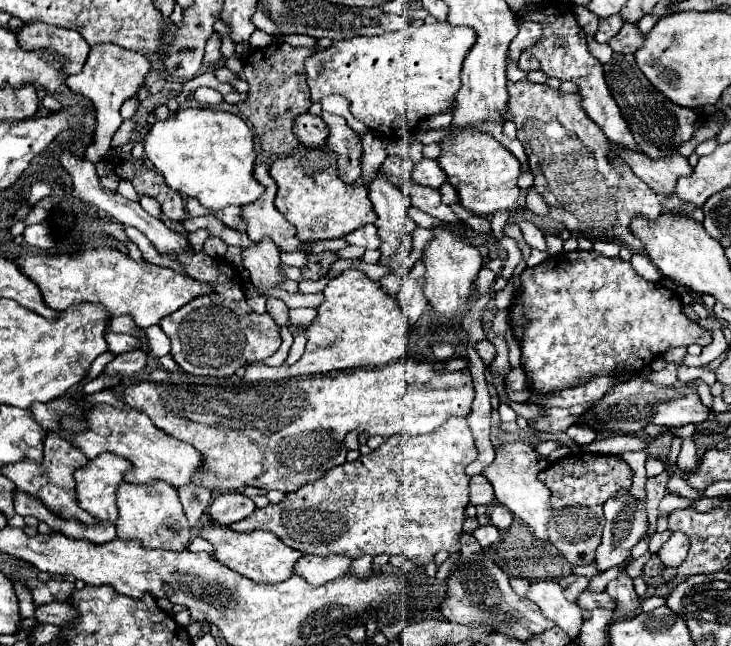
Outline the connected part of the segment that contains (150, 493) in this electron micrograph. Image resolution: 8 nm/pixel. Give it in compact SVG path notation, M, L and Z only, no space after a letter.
M122 482L116 490L118 520L116 532L122 540L138 540L146 548L162 550L184 550L192 538L192 530L182 512L182 504L174 486L166 482L148 482L148 484L130 484Z

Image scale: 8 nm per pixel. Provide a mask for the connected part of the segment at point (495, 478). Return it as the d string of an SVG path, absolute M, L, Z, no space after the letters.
M506 442L496 448L496 458L490 466L484 468L482 476L494 486L496 500L506 506L514 516L526 522L534 536L540 540L548 540L548 520L552 518L550 510L550 490L538 480L538 456L526 442Z

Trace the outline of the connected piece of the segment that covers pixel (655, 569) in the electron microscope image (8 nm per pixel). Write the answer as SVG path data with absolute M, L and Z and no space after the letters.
M652 554L652 558L644 566L644 578L646 578L646 582L650 582L650 584L664 584L666 580L662 576L662 570L664 570L662 560L658 558L658 554Z

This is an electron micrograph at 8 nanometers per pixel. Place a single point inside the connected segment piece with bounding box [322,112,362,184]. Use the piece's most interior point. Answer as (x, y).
(342, 140)

